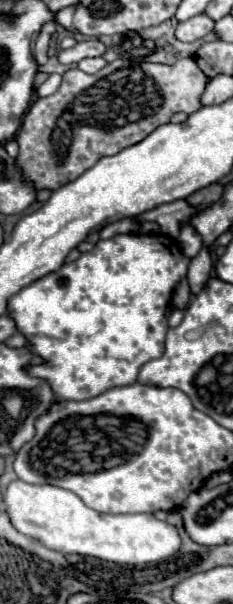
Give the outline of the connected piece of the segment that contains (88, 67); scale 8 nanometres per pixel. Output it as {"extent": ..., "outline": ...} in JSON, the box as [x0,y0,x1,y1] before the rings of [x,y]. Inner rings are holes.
{"extent":[78,57,106,73],"outline":[[[94,57],[94,59],[82,59],[78,63],[78,69],[82,69],[84,73],[98,73],[104,65],[106,65],[104,57]]]}

